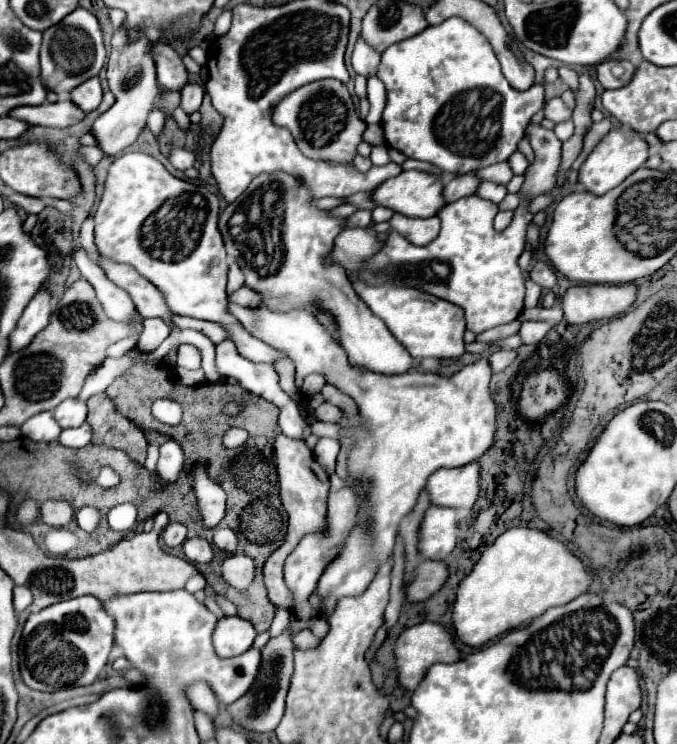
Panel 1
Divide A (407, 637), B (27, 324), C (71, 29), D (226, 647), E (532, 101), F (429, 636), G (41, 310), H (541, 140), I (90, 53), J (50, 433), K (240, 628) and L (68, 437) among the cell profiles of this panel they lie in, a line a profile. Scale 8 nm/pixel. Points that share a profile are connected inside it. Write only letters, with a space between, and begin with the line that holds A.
A F
B G
C I
D K
E
H
J
L

